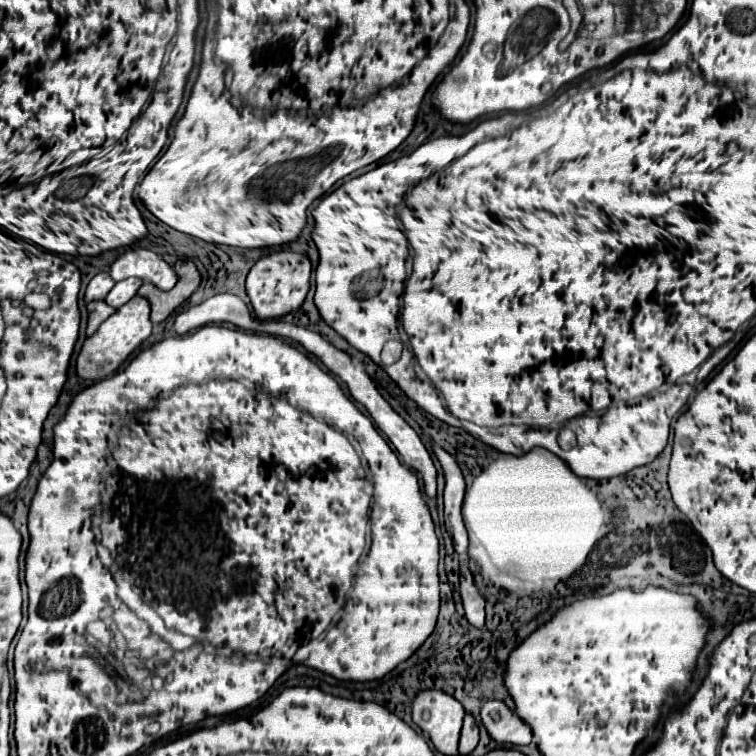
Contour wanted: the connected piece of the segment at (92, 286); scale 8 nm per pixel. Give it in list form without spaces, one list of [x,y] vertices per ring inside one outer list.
[[[101,272],[101,274],[97,274],[91,282],[89,282],[89,286],[87,286],[87,290],[85,290],[85,300],[87,302],[93,302],[93,300],[105,300],[105,296],[109,294],[109,290],[113,288],[113,278],[107,274],[107,272]]]

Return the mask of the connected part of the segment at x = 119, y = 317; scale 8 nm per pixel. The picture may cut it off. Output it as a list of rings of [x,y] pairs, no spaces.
[[[133,296],[115,314],[111,314],[111,318],[107,318],[107,322],[103,322],[103,326],[99,326],[99,330],[83,342],[75,362],[77,374],[85,380],[103,380],[113,372],[117,372],[117,368],[129,358],[129,354],[137,350],[141,342],[151,336],[149,312],[151,312],[149,302],[141,296]]]

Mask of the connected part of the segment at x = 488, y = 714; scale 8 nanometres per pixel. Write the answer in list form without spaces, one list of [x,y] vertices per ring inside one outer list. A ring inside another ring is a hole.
[[[489,700],[481,706],[481,722],[487,734],[499,744],[519,746],[533,740],[531,730],[527,730],[527,726],[523,726],[523,722],[515,718],[515,712],[499,700]]]

